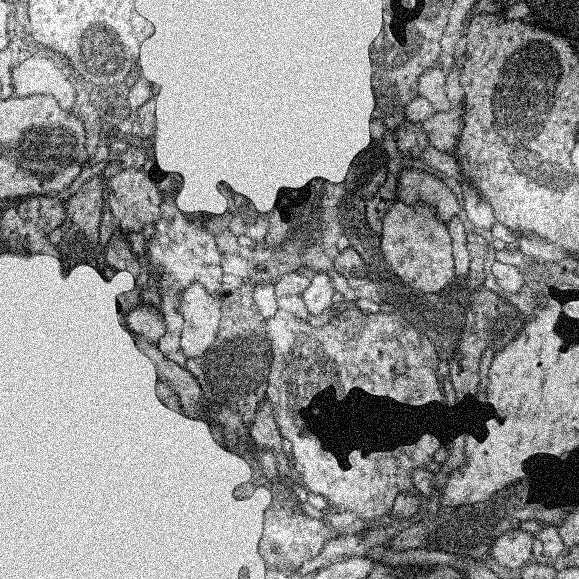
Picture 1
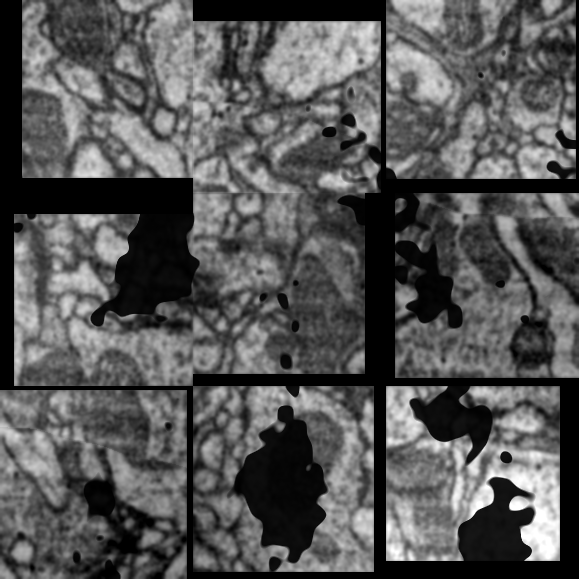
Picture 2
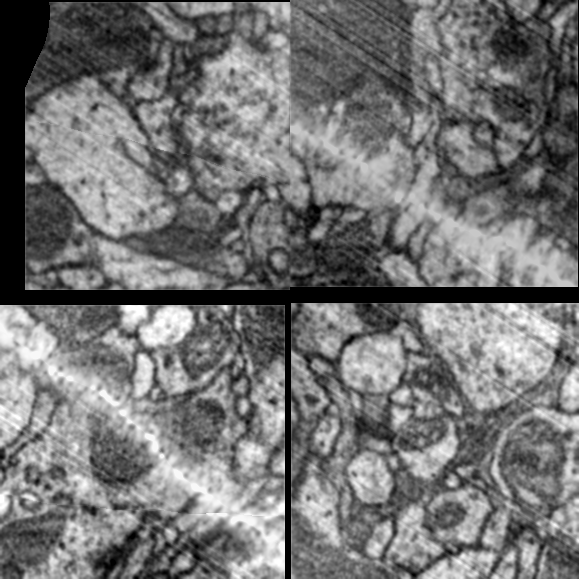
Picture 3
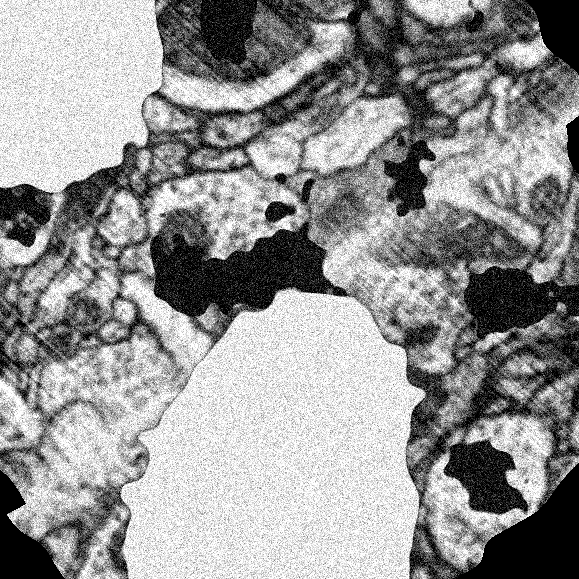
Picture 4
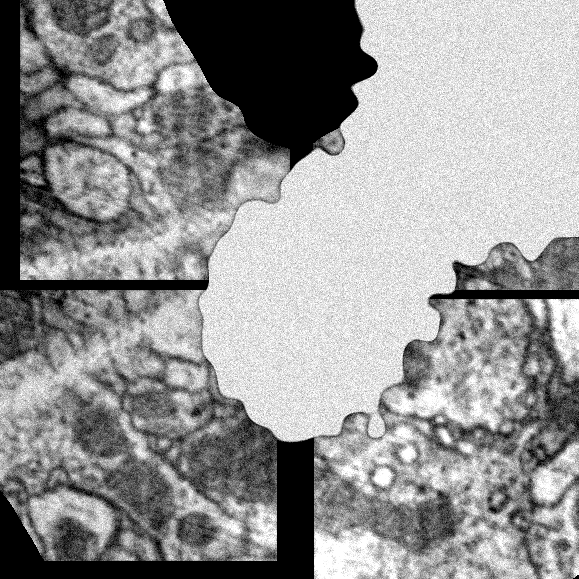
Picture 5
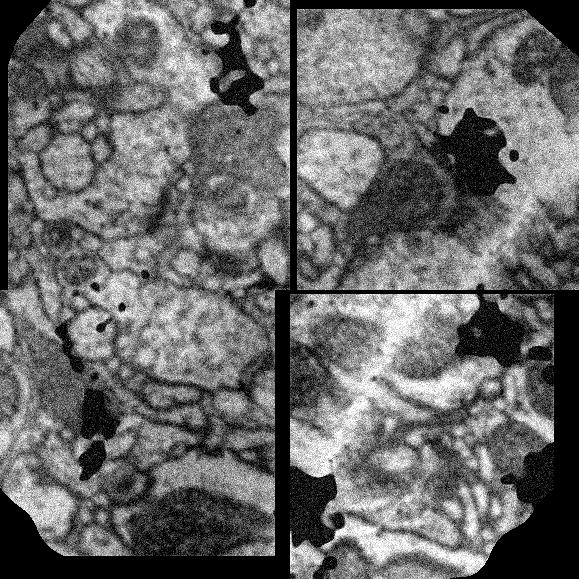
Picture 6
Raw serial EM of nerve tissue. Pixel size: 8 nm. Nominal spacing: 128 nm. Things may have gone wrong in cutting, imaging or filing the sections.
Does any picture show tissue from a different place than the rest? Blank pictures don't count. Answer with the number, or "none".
none

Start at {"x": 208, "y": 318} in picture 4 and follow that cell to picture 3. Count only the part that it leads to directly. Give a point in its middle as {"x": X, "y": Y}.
{"x": 372, "y": 483}

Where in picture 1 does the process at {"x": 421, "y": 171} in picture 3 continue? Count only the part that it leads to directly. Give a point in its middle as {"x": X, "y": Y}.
{"x": 479, "y": 211}

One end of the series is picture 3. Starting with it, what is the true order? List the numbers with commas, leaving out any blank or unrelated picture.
3, 5, 1, 2, 6, 4

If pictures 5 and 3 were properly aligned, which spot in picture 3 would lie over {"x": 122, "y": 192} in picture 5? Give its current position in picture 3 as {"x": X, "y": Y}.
{"x": 437, "y": 280}

